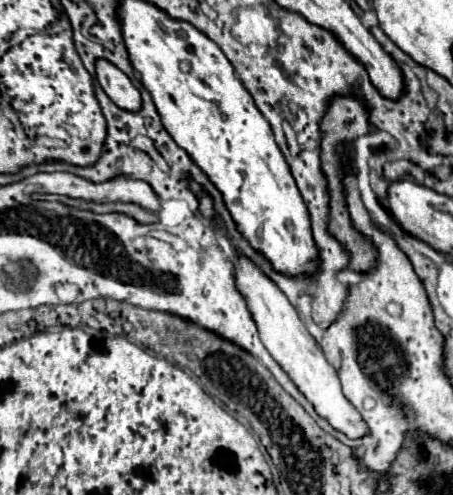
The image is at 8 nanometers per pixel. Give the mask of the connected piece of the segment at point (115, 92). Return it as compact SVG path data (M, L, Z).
M97 58L95 70L97 70L97 80L101 88L119 108L129 108L131 112L133 108L141 108L139 90L131 84L131 80L115 64L111 64L109 60Z

